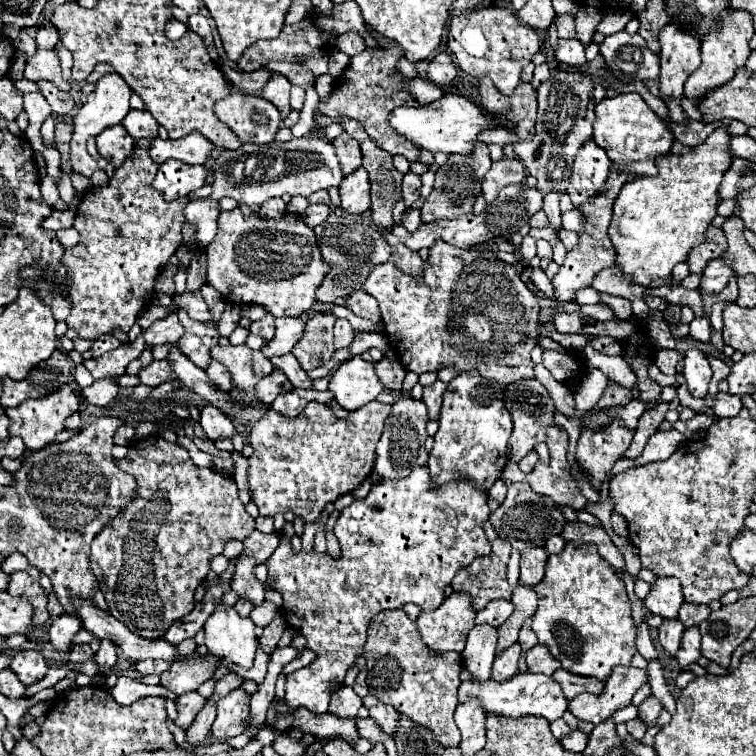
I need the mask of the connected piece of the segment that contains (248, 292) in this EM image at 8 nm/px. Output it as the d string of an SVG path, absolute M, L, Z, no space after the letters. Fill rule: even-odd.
M239 207L221 211L217 219L217 235L203 247L203 253L207 255L207 285L215 287L227 301L231 301L233 291L235 305L261 305L273 317L299 317L305 313L315 301L315 289L329 271L329 265L321 261L313 229L291 213L285 213L279 219L261 219L257 215L245 217Z

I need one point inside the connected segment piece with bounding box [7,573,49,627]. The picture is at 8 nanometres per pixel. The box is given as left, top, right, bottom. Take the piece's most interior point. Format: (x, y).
(22, 584)

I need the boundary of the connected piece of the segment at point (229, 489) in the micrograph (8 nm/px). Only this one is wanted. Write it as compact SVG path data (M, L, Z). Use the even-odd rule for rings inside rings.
M153 435L139 439L129 447L129 455L115 459L115 465L137 479L137 499L129 503L91 543L91 571L107 587L101 589L111 615L129 629L147 639L159 639L195 603L193 593L209 571L209 559L223 551L229 539L245 539L255 529L255 519L239 501L239 491L231 475L215 469L201 469L191 459L185 447Z

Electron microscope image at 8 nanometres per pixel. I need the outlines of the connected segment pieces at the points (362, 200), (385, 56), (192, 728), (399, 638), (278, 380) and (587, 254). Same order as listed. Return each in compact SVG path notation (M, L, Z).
M363 167L345 175L341 185L341 209L349 215L359 215L369 209L369 179Z
M389 43L387 47L365 49L363 53L351 57L351 63L345 69L343 77L337 81L337 85L335 85L329 101L327 103L319 103L319 107L317 107L315 113L323 113L323 115L329 115L329 117L347 115L347 117L359 121L365 127L365 131L369 133L369 137L375 139L375 143L381 149L385 149L391 155L401 153L403 157L407 157L413 163L419 157L419 149L411 141L399 137L391 129L389 119L387 119L387 115L395 107L401 107L401 105L417 105L417 101L403 89L403 79L405 77L401 73L397 73L397 69L395 69L397 59L401 55L403 55L401 45L399 43Z
M207 699L205 707L197 713L195 721L185 731L185 741L187 741L185 751L193 749L195 745L199 745L199 743L203 743L207 739L207 735L211 731L211 725L213 725L213 719L215 719L215 703L211 699Z
M395 609L395 611L381 611L373 617L373 621L369 623L363 657L367 659L367 685L373 697L377 697L379 701L385 701L387 705L393 705L401 715L429 729L443 747L459 745L461 735L453 721L453 711L457 707L457 689L461 685L459 675L463 671L463 661L459 653L449 651L449 653L431 655L431 649L421 641L417 633L415 621L411 621L403 609Z
M273 369L271 375L263 377L263 379L257 383L255 393L257 393L257 399L259 399L259 401L271 405L277 395L287 393L287 391L291 391L291 389L293 389L293 385L289 383L289 379L287 379L279 369Z
M613 165L611 167L611 173L609 173L609 179L605 181L603 189L581 207L581 211L587 217L587 223L585 223L583 233L579 235L579 245L573 251L567 253L565 263L559 267L559 273L551 281L551 285L555 287L555 295L557 295L559 301L573 301L575 291L577 289L583 289L583 287L589 287L597 271L601 271L601 269L605 269L609 265L615 265L615 249L611 245L611 239L607 235L607 229L609 229L609 221L611 221L613 201L617 199L619 191L627 183L627 179L629 179L629 175L625 175L623 171L619 171Z

